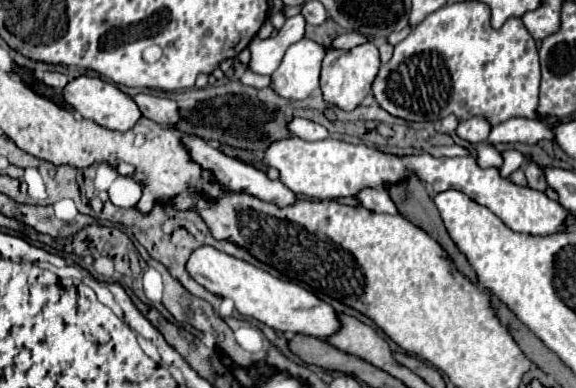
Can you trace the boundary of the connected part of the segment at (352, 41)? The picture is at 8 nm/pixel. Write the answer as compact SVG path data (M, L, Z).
M350 31L350 33L338 35L338 37L332 41L332 45L334 45L334 49L352 49L352 47L358 47L358 45L362 45L362 43L366 43L366 41L368 41L366 35L360 35L360 33Z

